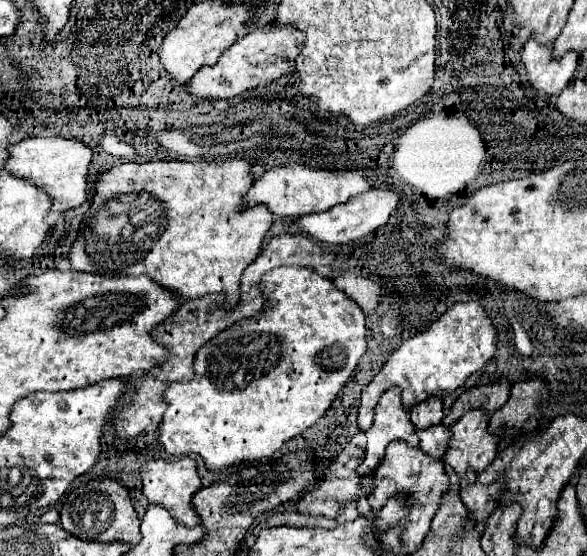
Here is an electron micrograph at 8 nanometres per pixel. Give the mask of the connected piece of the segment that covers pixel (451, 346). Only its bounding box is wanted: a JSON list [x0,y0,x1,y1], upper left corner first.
[357,302,495,432]

